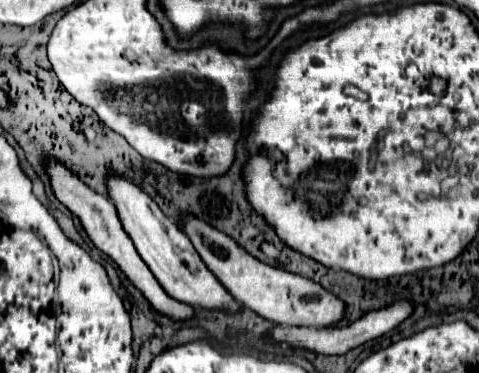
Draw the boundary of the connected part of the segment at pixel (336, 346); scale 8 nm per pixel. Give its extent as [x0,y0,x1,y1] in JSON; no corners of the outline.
[271,302,413,354]

